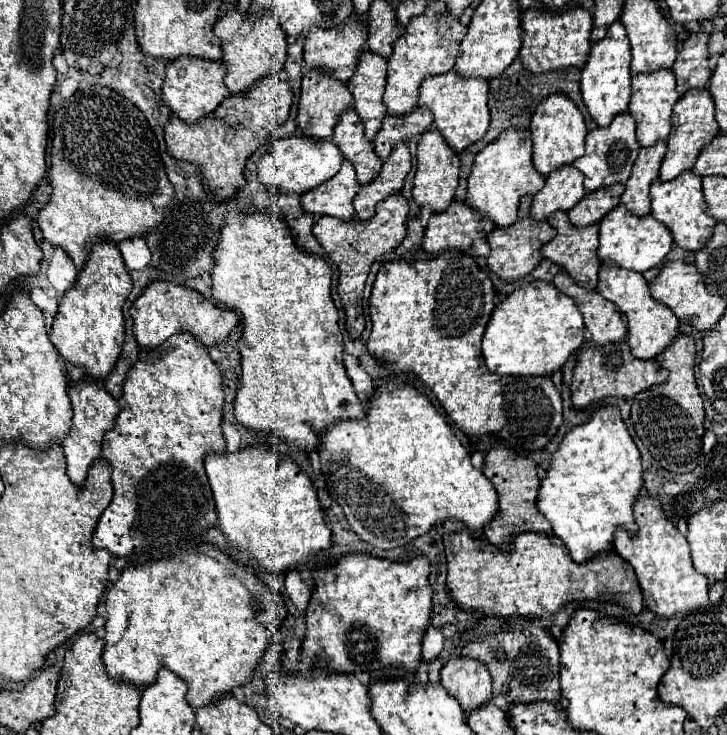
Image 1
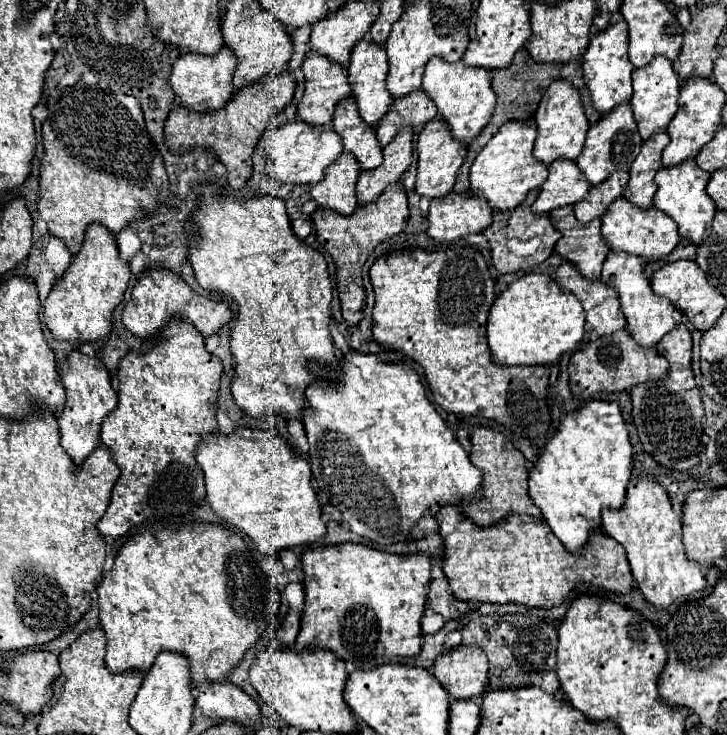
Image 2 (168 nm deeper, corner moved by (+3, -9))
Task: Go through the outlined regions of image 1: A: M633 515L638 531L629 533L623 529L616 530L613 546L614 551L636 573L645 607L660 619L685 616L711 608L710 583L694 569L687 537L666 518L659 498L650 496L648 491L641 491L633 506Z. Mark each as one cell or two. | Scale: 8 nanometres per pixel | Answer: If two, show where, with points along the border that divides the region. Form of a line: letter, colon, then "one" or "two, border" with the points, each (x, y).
A: one

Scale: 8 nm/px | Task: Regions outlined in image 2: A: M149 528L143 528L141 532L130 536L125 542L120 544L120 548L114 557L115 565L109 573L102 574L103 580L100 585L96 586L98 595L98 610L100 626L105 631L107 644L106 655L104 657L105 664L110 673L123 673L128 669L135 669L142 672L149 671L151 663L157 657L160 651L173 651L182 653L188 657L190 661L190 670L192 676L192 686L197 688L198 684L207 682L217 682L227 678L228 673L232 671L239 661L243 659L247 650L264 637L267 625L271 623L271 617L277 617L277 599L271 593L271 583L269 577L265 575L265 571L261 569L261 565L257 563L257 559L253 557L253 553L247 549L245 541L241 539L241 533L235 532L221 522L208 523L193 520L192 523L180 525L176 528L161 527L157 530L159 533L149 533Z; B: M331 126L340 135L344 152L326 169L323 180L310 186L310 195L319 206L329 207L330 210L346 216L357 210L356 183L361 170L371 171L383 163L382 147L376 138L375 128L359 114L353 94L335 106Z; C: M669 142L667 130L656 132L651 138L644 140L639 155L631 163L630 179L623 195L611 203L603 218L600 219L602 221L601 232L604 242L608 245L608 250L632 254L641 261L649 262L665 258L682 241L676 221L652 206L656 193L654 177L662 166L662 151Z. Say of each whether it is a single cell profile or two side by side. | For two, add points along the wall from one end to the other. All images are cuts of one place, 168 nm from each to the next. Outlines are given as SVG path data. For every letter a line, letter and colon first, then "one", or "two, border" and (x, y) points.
A: one
B: two, border (344, 152), (348, 151), (362, 169)
C: two, border (622, 195), (630, 202), (642, 208), (651, 206)

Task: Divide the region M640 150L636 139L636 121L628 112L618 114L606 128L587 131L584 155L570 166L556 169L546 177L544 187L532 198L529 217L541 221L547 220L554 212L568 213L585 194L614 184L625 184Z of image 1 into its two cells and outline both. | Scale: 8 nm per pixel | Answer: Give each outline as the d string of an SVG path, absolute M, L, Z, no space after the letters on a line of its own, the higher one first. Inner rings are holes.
M623 112L606 128L597 127L595 130L587 131L585 153L571 165L582 172L586 193L594 193L595 190L614 184L625 184L640 150L636 139L636 121L628 112Z
M565 166L551 172L544 187L532 198L530 218L547 220L554 212L570 211L585 196L583 174L574 166Z

